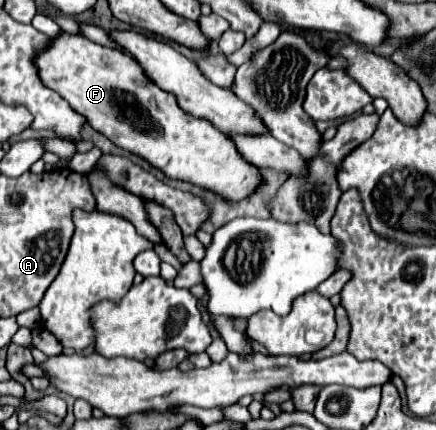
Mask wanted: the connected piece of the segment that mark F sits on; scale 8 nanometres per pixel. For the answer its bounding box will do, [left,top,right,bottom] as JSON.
[35,34,263,202]

